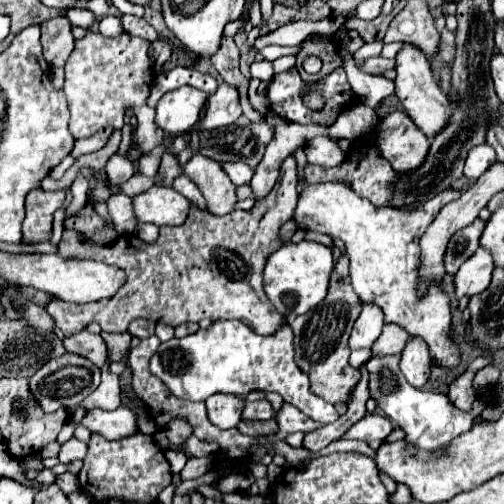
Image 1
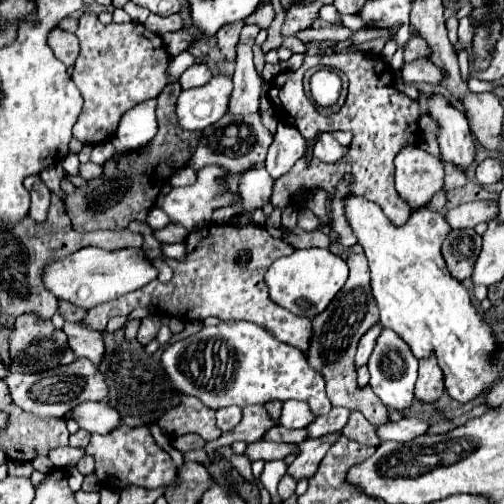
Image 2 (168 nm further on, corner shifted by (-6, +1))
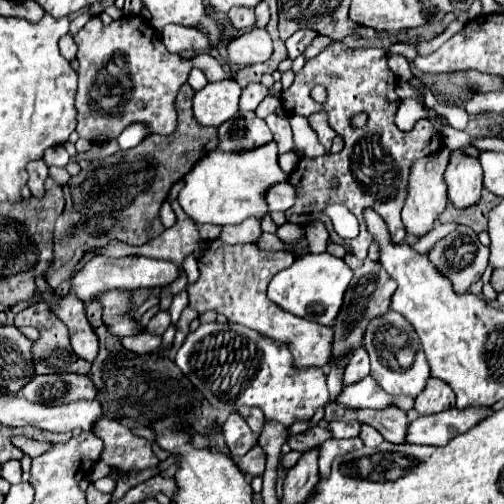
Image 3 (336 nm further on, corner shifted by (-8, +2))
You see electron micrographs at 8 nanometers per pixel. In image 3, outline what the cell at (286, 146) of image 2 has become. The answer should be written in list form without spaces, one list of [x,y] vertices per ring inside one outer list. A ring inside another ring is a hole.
[[[288,152],[288,154],[280,154],[280,168],[290,174],[298,164],[298,156],[294,152]]]

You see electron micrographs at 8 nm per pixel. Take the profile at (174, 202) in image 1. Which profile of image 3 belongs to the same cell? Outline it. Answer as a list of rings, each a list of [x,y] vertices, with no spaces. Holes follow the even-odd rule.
[[[268,142],[256,150],[242,150],[236,154],[228,154],[222,150],[214,150],[206,154],[184,178],[184,188],[180,190],[178,204],[196,224],[242,224],[246,218],[254,216],[262,220],[268,214],[268,204],[264,202],[264,194],[276,184],[286,182],[288,176],[278,166],[278,146],[276,142]]]

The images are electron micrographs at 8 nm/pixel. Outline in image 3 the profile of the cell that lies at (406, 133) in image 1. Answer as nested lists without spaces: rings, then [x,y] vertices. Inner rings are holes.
[[[442,148],[436,154],[426,156],[426,158],[412,164],[408,198],[406,198],[406,204],[402,208],[402,222],[404,222],[404,228],[408,234],[414,234],[418,238],[426,236],[434,228],[434,222],[438,220],[438,216],[444,212],[444,208],[448,204],[446,182],[444,182],[444,170],[448,166],[448,158],[450,158],[450,150]]]

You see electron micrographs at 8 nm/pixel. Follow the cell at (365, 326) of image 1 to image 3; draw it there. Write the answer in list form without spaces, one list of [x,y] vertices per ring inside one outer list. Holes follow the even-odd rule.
[[[358,346],[354,350],[354,356],[350,358],[350,364],[346,366],[346,372],[344,372],[344,384],[354,384],[354,382],[360,382],[364,376],[370,374],[370,360],[368,360],[368,352]]]

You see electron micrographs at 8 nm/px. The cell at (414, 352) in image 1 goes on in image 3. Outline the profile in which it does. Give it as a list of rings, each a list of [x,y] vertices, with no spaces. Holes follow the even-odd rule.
[[[430,378],[424,392],[418,394],[414,408],[420,416],[430,416],[450,410],[454,408],[454,404],[456,404],[456,394],[452,392],[452,388],[440,382],[438,378]]]

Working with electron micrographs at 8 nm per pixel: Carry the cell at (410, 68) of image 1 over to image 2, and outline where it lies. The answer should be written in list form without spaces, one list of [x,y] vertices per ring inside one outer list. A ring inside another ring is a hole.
[[[434,93],[428,97],[428,115],[430,119],[438,125],[438,145],[440,145],[440,153],[444,161],[452,161],[454,165],[462,167],[464,171],[468,169],[468,165],[474,161],[474,139],[468,127],[468,121],[464,117],[462,111],[458,111],[454,105],[448,103],[448,99],[440,93]]]

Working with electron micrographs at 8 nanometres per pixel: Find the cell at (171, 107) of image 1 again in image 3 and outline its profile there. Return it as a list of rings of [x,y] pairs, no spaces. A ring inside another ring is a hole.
[[[222,80],[206,84],[194,94],[194,116],[202,126],[222,126],[238,112],[242,88],[236,80]]]

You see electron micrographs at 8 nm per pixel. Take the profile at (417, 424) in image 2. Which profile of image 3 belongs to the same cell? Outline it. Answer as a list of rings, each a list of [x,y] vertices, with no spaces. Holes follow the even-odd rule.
[[[484,408],[476,410],[446,410],[434,416],[420,416],[408,426],[408,442],[410,444],[426,444],[426,446],[446,446],[454,436],[464,434],[472,426],[476,426],[486,416]]]

